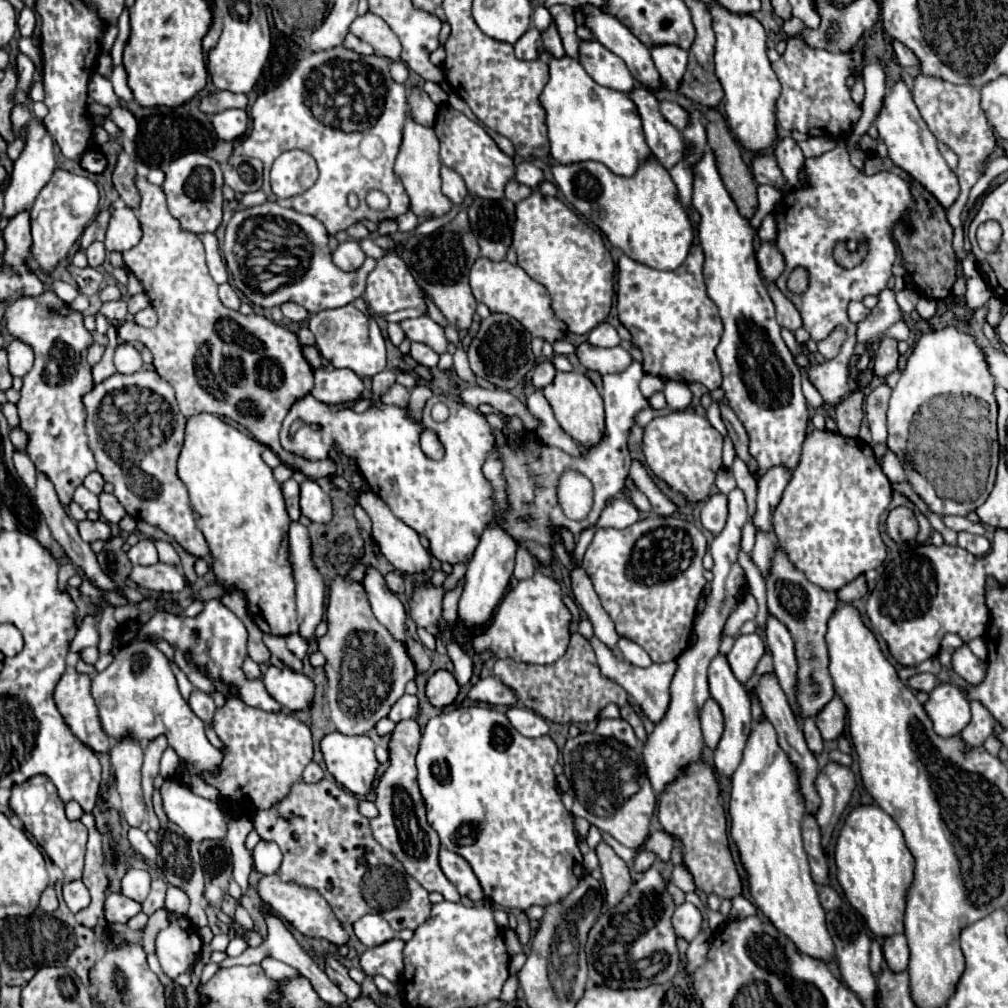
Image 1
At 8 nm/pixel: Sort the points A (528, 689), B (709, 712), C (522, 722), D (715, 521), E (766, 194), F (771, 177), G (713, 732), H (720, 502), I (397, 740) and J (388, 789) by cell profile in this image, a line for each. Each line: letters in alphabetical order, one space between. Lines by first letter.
A
B G
C
D H
E
F
I J

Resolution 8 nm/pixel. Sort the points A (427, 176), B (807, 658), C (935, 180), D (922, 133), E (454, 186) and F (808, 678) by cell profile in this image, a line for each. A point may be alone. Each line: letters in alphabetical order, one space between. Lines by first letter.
A
B F
C D
E

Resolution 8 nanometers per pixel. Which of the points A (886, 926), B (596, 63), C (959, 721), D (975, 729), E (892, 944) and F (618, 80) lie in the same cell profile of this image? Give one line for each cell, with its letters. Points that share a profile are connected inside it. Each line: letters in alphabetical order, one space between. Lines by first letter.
A
B F
C
D
E

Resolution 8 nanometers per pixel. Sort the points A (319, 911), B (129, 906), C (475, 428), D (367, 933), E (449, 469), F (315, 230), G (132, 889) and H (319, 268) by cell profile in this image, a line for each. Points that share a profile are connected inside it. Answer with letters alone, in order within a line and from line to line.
A
B
C E
D
F H
G

